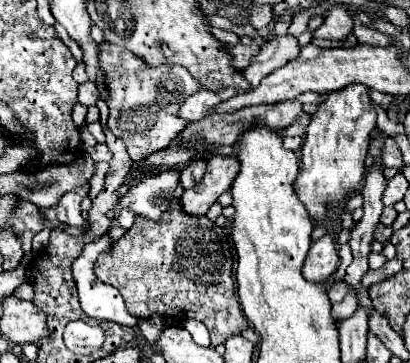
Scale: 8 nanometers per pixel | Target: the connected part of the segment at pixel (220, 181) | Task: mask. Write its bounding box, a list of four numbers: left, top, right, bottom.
[180,156,240,216]

